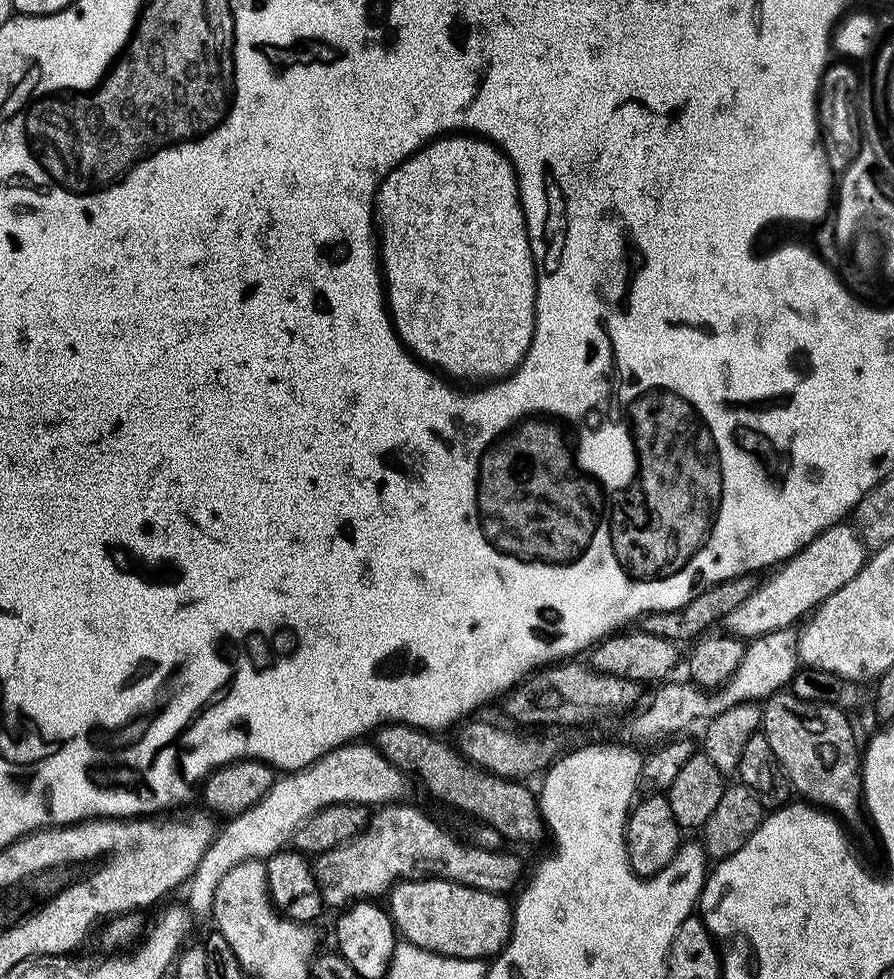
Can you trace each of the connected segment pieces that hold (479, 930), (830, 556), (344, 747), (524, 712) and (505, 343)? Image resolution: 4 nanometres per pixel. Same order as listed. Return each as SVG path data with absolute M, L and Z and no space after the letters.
M401 880L391 889L386 908L395 930L407 943L436 952L439 956L453 956L459 960L484 960L502 951L512 933L513 905L499 892L474 890L470 886L449 880Z
M841 522L820 532L802 551L785 561L765 583L757 585L750 598L723 619L723 627L731 635L744 640L772 634L772 631L786 628L797 619L798 622L830 594L850 582L864 564L866 549L859 533L851 525L846 525Z
M349 742L332 748L325 756L310 766L296 772L281 775L270 790L250 810L231 817L228 824L219 829L216 839L206 850L202 862L187 881L186 904L193 913L211 913L212 899L218 890L218 882L234 866L247 860L259 860L281 851L291 841L292 835L316 812L331 804L383 806L401 799L404 792L405 773L383 756L368 742Z
M557 662L555 664L549 664L539 670L533 671L531 674L524 677L515 688L508 689L502 697L502 703L504 703L504 712L512 720L517 720L517 725L520 726L532 726L528 724L588 724L591 720L608 720L611 716L623 717L625 714L631 713L633 709L637 707L636 699L639 698L641 689L637 685L631 682L625 682L621 676L611 676L605 672L597 672L595 668L584 664L568 664L572 662Z
M445 134L412 153L385 176L374 197L374 220L378 225L378 263L386 285L386 307L405 349L415 359L433 369L441 368L436 370L456 380L492 382L515 372L536 335L536 263L532 260L528 225L524 222L524 208L520 204L520 186L507 156L491 140L475 134Z

